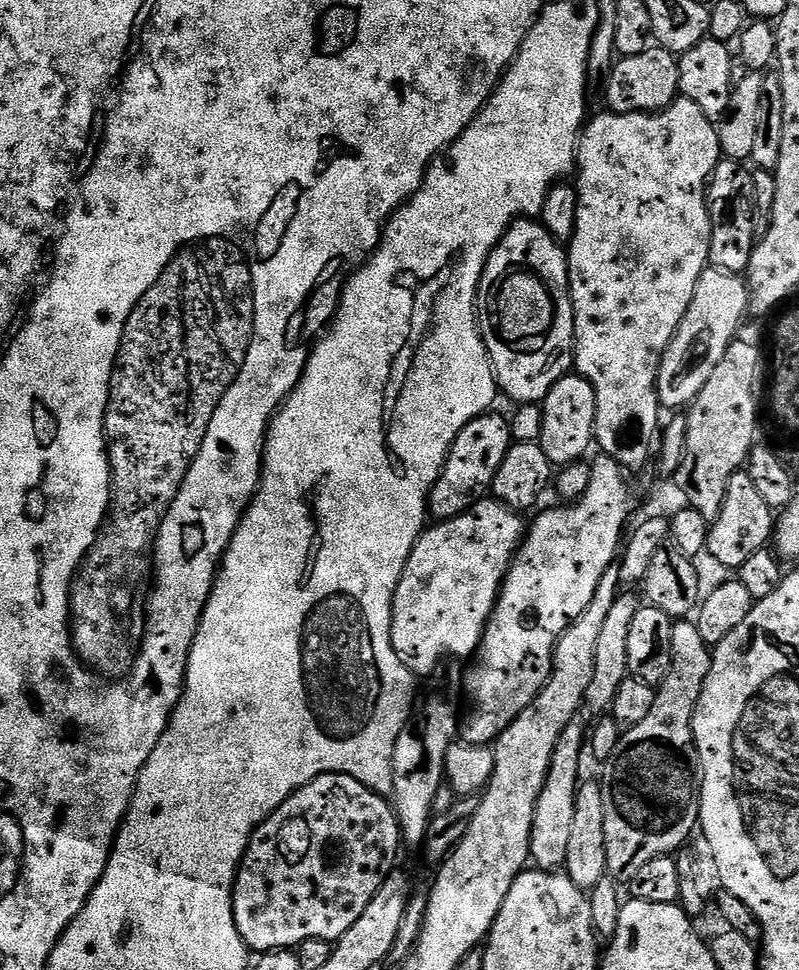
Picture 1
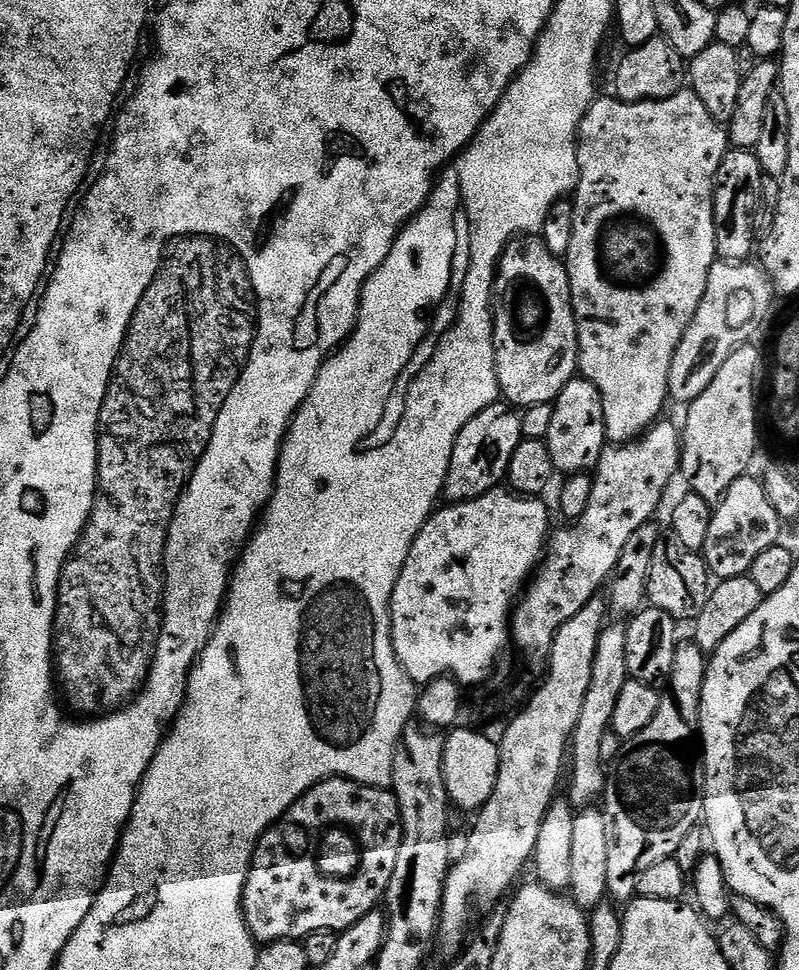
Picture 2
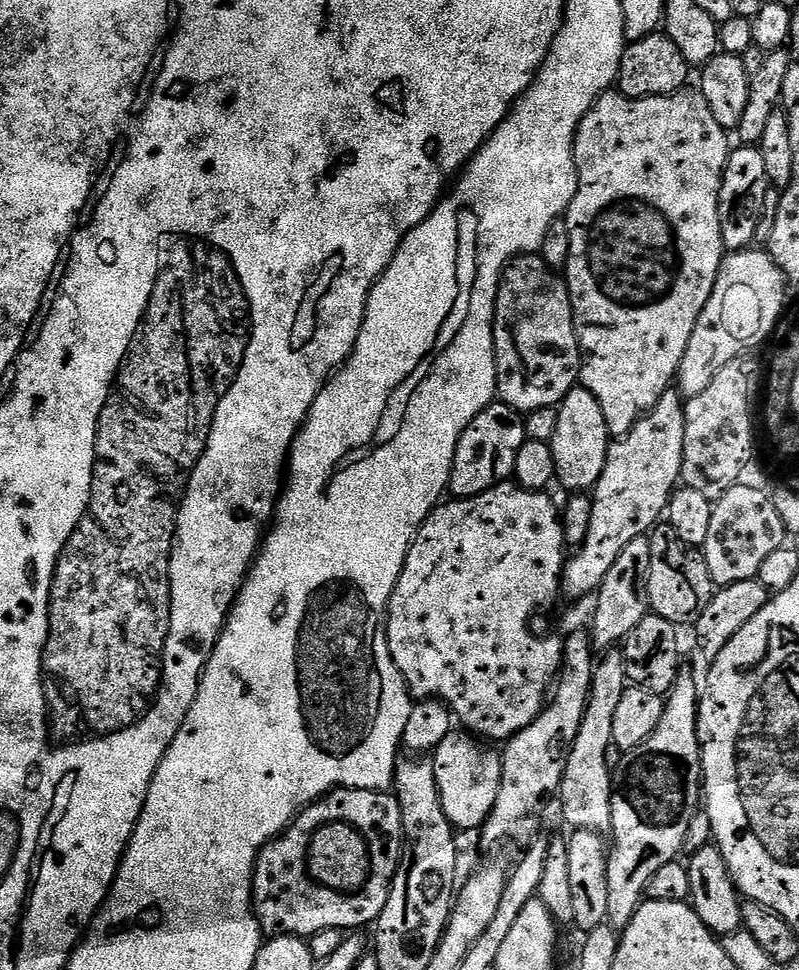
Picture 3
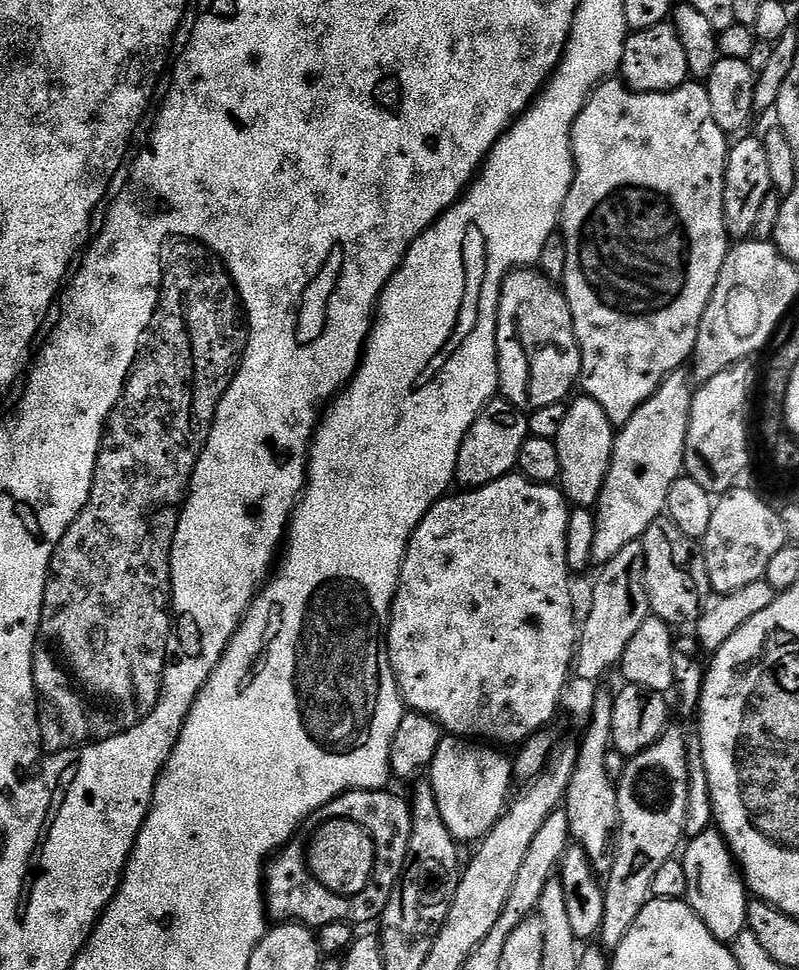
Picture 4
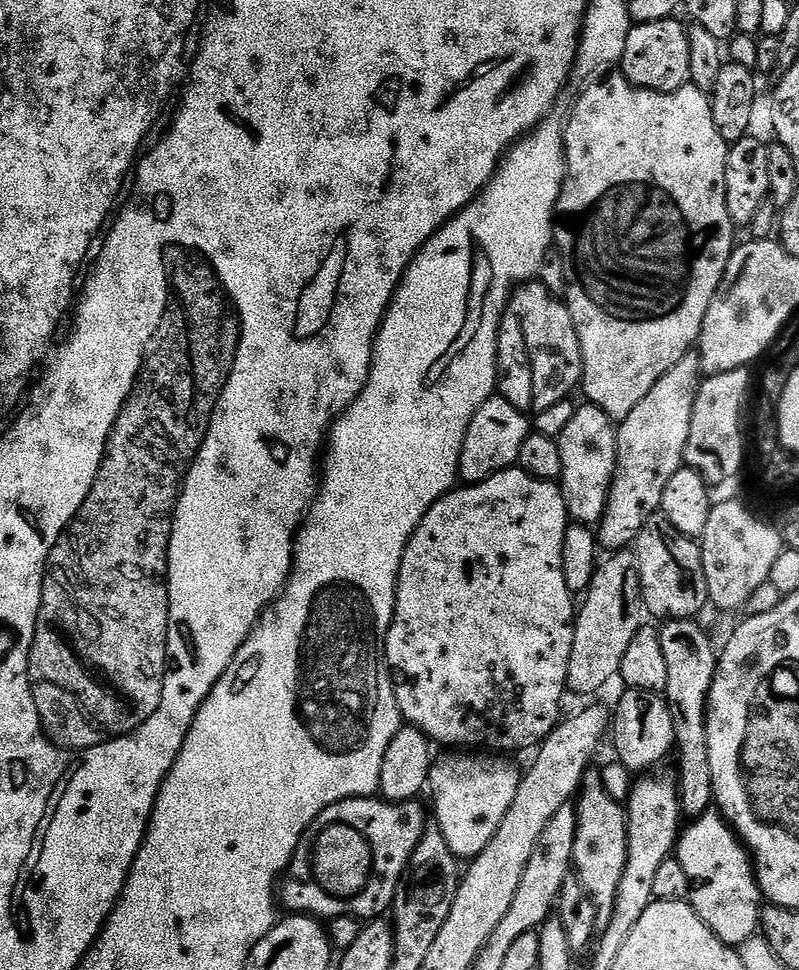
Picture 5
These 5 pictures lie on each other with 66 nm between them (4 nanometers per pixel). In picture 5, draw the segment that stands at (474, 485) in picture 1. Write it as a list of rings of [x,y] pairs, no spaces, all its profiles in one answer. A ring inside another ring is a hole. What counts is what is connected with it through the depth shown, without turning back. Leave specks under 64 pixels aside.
[[[494,394],[482,407],[477,408],[466,438],[462,442],[459,479],[465,485],[480,484],[494,474],[515,468],[520,462],[522,442],[526,442],[530,431],[530,420],[517,410],[505,396]]]

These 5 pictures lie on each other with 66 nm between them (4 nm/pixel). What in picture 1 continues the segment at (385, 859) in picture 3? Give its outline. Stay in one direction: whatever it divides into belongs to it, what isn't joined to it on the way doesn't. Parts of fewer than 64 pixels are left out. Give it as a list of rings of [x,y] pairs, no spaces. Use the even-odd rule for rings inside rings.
[[[327,772],[318,778],[314,778],[306,786],[302,786],[293,796],[286,798],[274,814],[266,817],[255,830],[240,860],[240,868],[236,871],[236,881],[232,884],[232,913],[234,922],[238,926],[238,934],[242,934],[242,942],[253,953],[263,954],[265,952],[279,952],[281,950],[295,950],[300,947],[306,938],[322,938],[323,940],[337,941],[358,918],[362,918],[366,906],[370,906],[370,898],[378,894],[382,882],[397,867],[396,851],[402,848],[402,837],[400,835],[400,823],[396,821],[396,809],[381,793],[370,790],[362,782],[350,778],[346,774]]]

